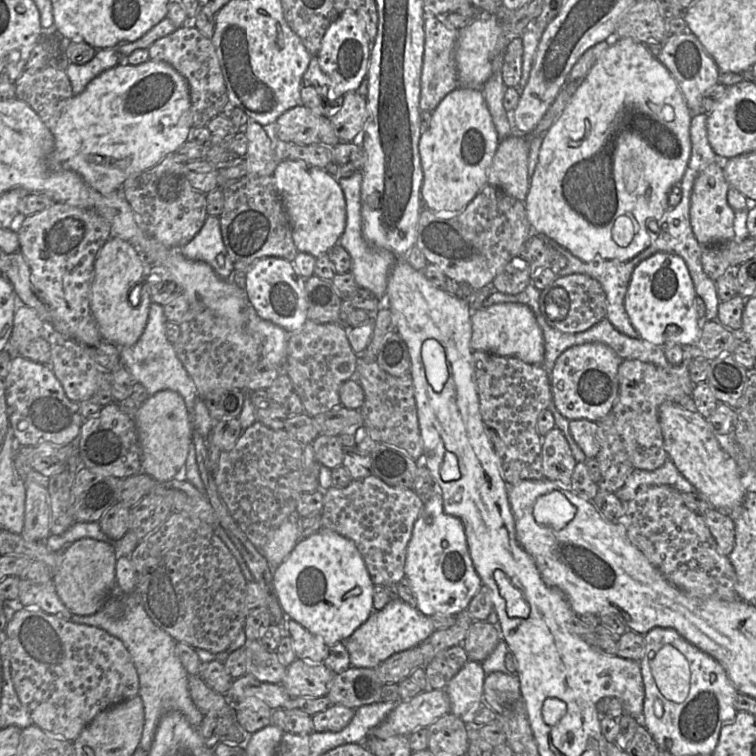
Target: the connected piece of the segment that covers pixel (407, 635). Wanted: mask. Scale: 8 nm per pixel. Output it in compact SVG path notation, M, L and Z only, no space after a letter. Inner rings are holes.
M397 598L390 600L382 610L373 611L370 617L343 643L349 652L352 667L376 668L392 655L418 646L434 631L430 617L420 612L415 605Z

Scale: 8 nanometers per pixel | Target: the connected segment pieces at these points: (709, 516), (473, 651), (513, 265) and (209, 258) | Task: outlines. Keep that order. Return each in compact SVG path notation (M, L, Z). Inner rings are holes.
M709 509L702 514L702 517L720 553L729 556L735 544L735 525L730 514L717 509Z
M473 621L462 643L468 658L482 663L501 640L500 633L487 621Z
M516 256L506 264L493 279L491 286L494 290L510 295L521 293L531 283L527 262Z
M208 215L196 236L178 249L187 259L209 264L220 278L246 289L245 275L233 272L233 264L223 243L218 217Z

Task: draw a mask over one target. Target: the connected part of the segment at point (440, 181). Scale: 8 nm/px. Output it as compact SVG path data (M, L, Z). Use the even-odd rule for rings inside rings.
M459 86L448 93L432 111L428 127L421 132L419 154L423 170L420 196L423 206L434 213L461 213L488 184L488 170L500 138L492 121L482 90Z

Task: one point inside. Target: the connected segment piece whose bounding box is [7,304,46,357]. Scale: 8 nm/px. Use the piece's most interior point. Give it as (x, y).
(28, 325)

